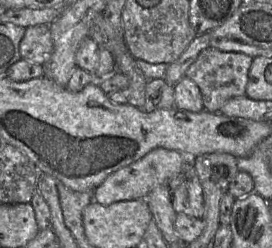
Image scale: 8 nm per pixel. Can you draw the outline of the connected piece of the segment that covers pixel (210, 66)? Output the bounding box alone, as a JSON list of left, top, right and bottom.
[185,47,253,113]

